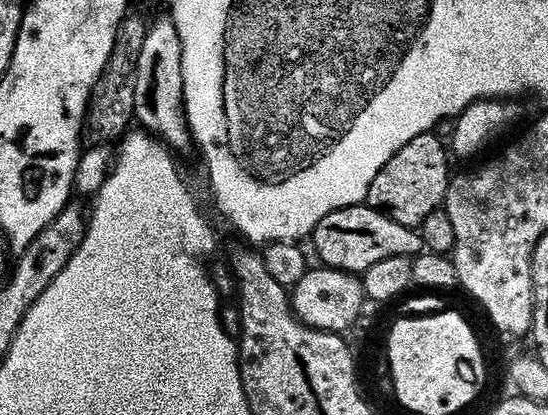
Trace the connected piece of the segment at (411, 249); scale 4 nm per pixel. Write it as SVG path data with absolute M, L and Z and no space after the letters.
M368 204L340 207L320 223L316 223L312 234L314 253L321 264L328 269L342 269L346 273L361 275L372 264L393 256L413 258L414 254L423 252L422 234L413 225L396 223L388 215L376 211Z

